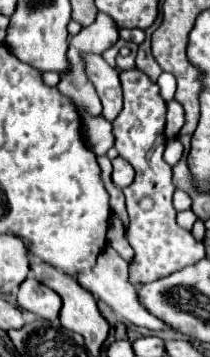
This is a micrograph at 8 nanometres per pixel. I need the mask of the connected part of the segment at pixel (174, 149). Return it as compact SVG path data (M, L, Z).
M169 139L167 149L165 149L165 161L173 167L179 159L183 157L183 145L179 139Z

